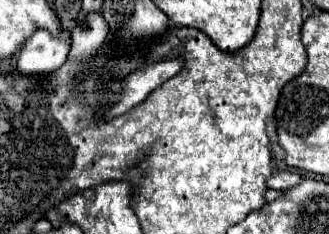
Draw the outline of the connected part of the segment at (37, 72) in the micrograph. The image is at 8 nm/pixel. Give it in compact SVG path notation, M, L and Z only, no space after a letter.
M37 30L19 54L17 72L21 76L53 76L53 72L65 64L69 48L69 32L51 36L45 30Z

